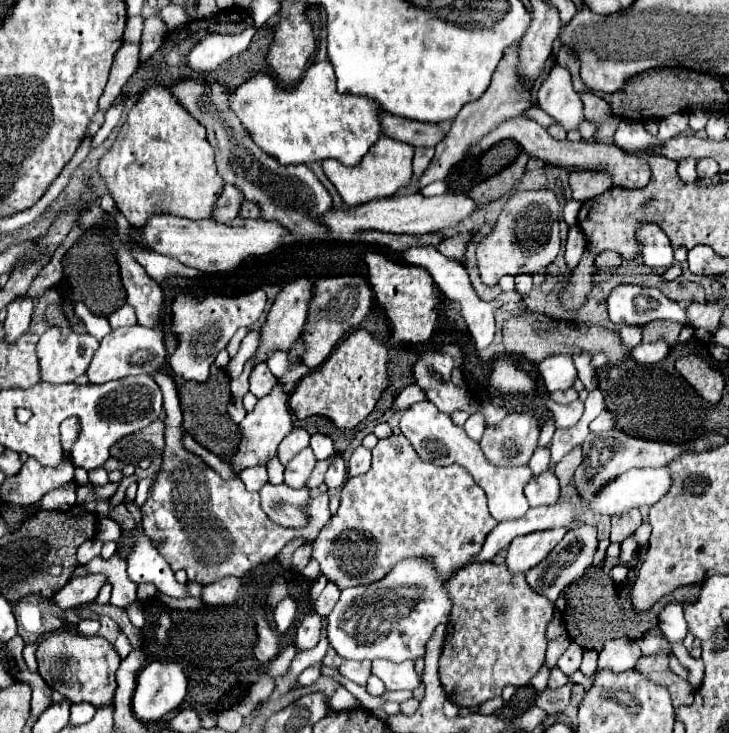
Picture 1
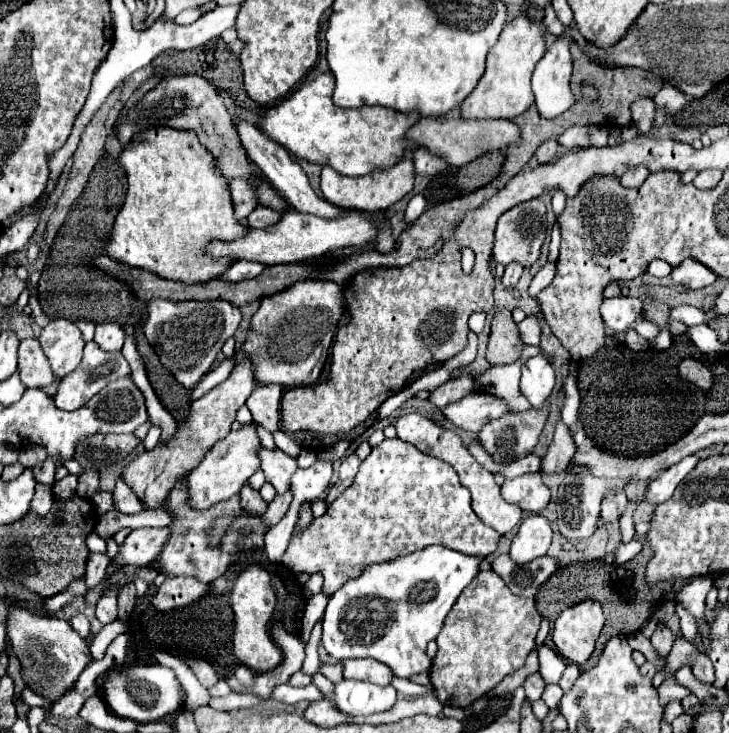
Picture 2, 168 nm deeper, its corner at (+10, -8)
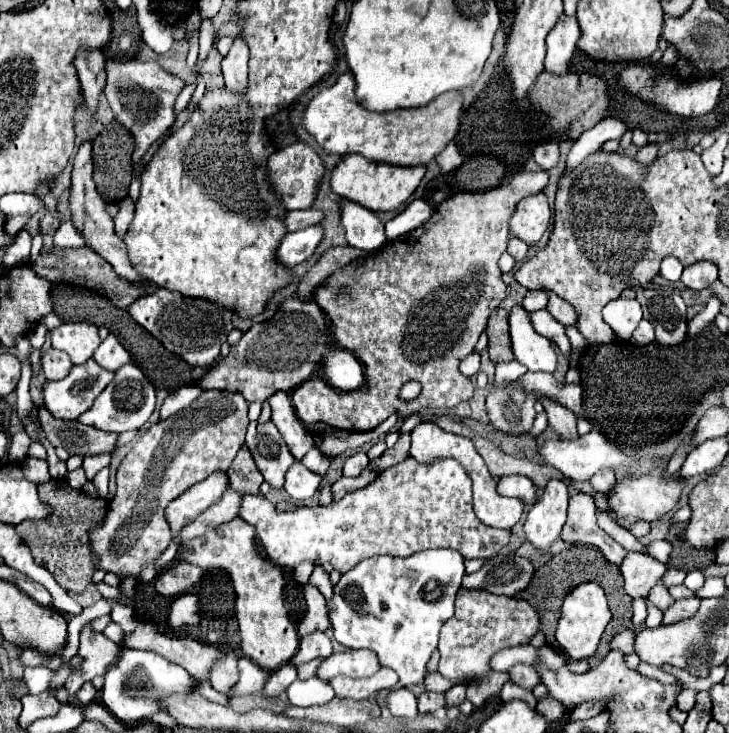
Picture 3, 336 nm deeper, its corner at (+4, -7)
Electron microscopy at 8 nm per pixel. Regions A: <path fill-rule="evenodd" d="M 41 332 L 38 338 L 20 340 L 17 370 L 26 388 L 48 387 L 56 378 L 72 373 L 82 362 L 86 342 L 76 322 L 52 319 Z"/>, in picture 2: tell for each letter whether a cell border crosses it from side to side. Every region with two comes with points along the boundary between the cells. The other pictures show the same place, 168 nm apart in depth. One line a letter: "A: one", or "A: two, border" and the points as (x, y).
A: two, border (37, 338), (47, 358), (56, 377)

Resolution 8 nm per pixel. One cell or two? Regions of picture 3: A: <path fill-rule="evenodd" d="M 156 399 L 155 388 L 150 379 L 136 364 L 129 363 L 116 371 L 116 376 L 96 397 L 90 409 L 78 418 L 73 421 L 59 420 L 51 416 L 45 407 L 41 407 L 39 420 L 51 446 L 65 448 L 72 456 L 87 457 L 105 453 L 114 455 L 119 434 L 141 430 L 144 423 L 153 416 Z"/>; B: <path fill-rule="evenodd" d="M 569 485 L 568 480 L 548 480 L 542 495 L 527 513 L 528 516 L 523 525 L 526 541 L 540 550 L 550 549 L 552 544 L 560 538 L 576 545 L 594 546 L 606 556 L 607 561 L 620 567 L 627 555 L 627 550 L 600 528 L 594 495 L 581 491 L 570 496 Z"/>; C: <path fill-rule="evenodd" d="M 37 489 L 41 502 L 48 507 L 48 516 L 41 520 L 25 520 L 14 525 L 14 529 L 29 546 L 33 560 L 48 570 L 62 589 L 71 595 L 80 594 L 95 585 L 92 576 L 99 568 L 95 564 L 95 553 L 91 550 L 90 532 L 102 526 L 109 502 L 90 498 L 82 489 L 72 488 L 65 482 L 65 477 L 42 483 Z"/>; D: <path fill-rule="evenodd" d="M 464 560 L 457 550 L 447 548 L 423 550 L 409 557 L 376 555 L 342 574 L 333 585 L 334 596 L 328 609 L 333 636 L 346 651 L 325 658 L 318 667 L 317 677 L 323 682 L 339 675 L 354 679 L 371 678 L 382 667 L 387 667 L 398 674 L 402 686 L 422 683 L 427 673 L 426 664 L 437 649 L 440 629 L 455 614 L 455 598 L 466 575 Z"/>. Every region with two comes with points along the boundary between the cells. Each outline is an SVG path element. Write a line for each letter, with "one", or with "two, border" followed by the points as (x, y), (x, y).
A: two, border (75, 419), (104, 431), (116, 432), (118, 434)
B: two, border (569, 495), (566, 518), (560, 530), (560, 537)
C: one
D: two, border (346, 649), (371, 649), (382, 666)

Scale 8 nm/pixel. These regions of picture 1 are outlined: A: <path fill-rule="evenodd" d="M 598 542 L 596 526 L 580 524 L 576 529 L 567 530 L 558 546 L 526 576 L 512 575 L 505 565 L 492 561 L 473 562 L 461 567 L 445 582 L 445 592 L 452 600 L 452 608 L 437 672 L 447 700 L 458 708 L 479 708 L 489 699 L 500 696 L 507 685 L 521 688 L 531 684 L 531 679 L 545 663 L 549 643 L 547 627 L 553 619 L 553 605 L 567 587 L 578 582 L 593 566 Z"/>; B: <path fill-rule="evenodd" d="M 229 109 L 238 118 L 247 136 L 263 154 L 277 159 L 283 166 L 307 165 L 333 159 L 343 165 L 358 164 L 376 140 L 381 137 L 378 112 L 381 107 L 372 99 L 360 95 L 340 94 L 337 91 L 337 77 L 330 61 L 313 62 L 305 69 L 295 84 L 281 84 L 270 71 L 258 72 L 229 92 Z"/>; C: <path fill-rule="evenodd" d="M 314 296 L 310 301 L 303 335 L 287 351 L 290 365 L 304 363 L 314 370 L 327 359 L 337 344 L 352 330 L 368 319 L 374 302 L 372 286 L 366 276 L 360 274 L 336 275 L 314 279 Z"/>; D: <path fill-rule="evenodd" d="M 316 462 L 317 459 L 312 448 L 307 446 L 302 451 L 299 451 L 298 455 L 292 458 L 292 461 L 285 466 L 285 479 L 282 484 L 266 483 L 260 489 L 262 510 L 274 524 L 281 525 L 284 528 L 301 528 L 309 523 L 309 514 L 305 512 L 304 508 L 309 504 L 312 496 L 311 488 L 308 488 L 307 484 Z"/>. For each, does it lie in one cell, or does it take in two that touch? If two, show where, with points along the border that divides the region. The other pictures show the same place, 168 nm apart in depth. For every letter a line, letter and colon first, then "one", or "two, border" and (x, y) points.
A: two, border (525, 576), (524, 578), (527, 583), (552, 605)
B: one
C: two, border (303, 335), (302, 340), (305, 343), (305, 350), (301, 355), (303, 362)
D: two, border (284, 482), (293, 488), (307, 486)

